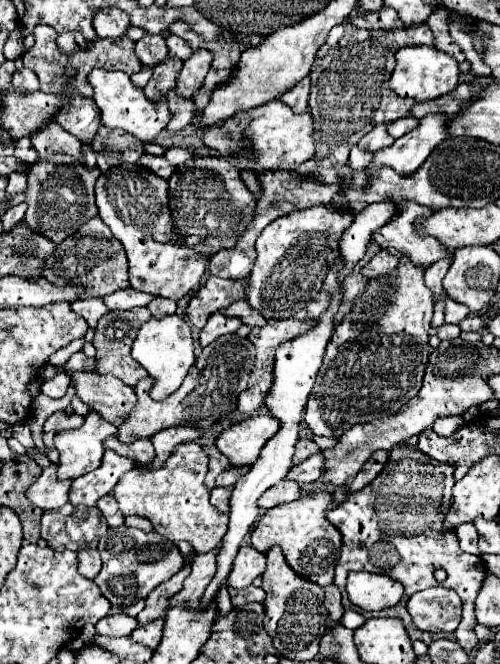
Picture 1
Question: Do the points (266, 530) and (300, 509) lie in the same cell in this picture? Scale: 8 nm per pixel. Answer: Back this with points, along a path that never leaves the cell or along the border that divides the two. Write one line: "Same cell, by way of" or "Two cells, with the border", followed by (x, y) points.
Same cell, by way of (268, 530)

